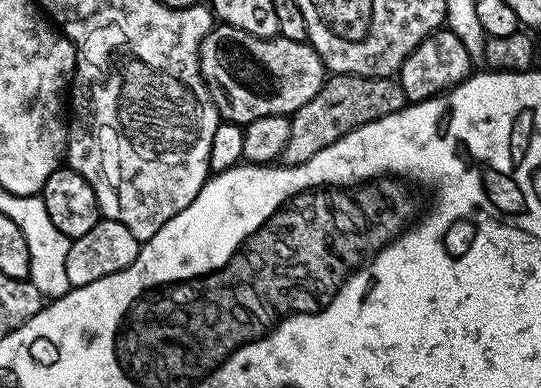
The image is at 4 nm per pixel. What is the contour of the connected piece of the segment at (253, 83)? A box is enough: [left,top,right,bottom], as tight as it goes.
[201,23,327,125]

